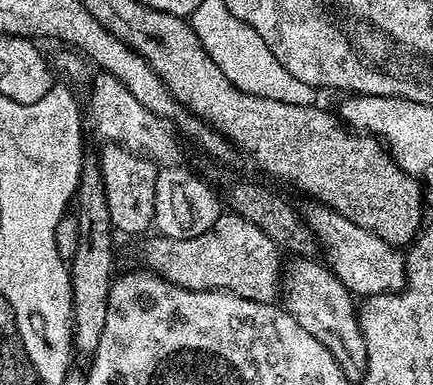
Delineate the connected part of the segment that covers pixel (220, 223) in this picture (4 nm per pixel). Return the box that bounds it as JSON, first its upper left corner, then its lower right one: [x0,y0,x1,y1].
[143,213,281,303]

